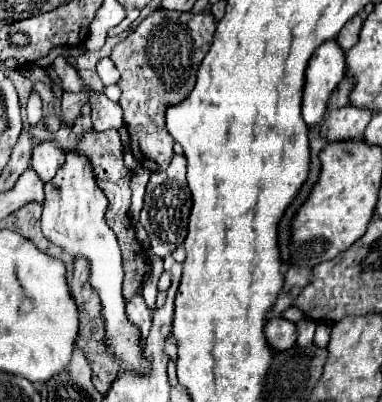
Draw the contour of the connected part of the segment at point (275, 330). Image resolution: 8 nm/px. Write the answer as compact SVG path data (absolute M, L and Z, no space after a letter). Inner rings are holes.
M270 317L266 321L266 327L264 327L264 335L266 335L266 341L268 341L268 347L278 353L278 351L286 351L294 345L296 341L296 327L294 323L282 319L282 317Z

